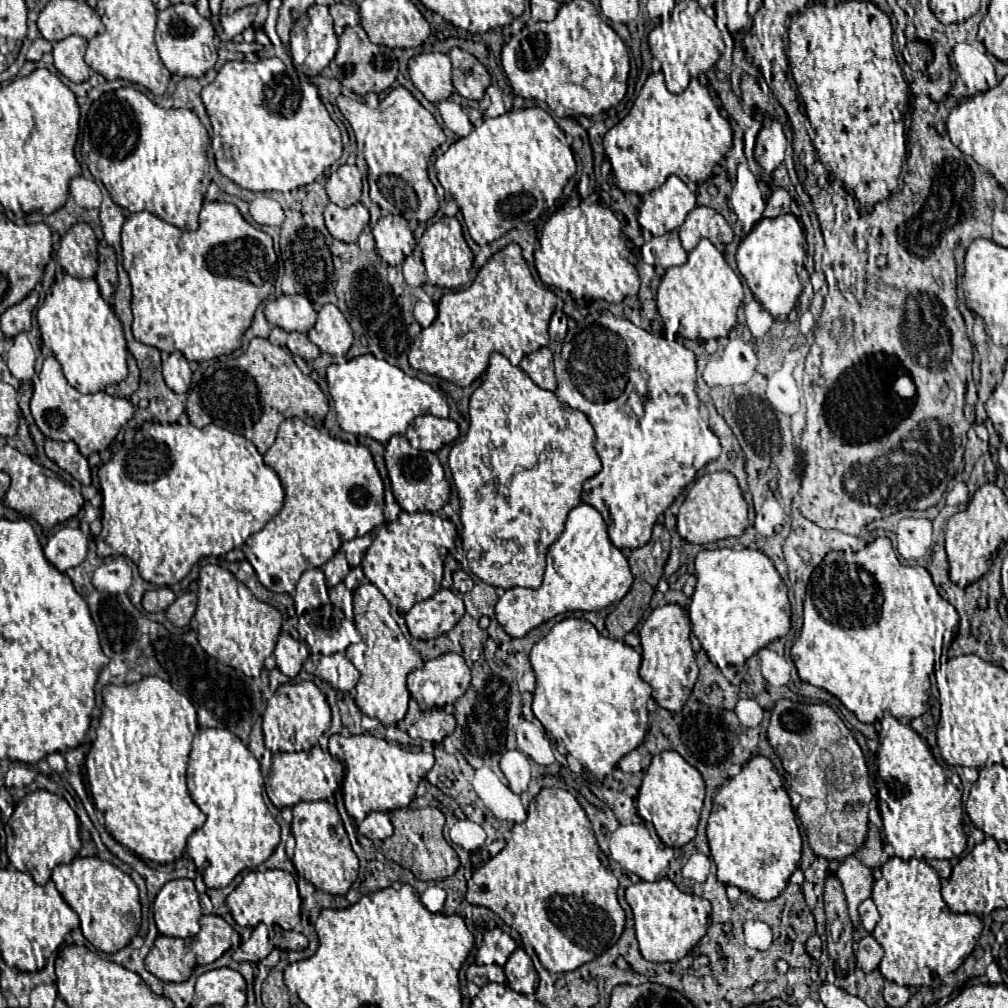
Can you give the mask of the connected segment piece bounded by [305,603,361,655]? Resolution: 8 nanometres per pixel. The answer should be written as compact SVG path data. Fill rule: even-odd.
M331 603L322 607L321 627L317 629L318 636L316 636L316 634L307 634L305 637L305 642L311 653L330 655L335 652L345 651L348 646L361 641L360 634L355 627L354 621L348 620L343 612Z

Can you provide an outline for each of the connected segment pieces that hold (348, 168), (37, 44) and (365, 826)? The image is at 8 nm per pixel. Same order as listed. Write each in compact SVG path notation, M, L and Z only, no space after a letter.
M340 165L326 183L326 193L338 207L348 207L360 201L362 175L356 165Z
M36 37L36 41L30 45L28 49L28 61L40 61L44 53L50 53L52 51L52 43L46 41L44 37Z
M378 811L368 813L368 817L358 824L358 833L365 835L368 839L382 841L382 839L390 837L392 831L394 831L394 827L392 827L388 815L386 813L378 813Z

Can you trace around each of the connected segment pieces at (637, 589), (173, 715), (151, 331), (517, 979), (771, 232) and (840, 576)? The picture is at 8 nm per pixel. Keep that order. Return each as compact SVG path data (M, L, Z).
M658 521L654 525L654 533L652 533L652 539L644 545L644 547L638 547L630 553L628 557L628 563L630 563L630 569L632 569L632 575L634 575L634 583L632 583L632 589L626 593L626 597L616 605L616 609L606 617L606 629L610 633L612 639L622 639L626 633L630 633L638 621L642 619L644 611L648 609L650 605L650 599L652 599L652 593L654 593L654 587L662 575L662 569L664 569L664 563L668 559L668 553L670 553L670 535L666 531L666 527L662 525L662 521Z
M144 677L130 685L106 685L102 689L104 707L96 729L94 747L85 758L84 769L90 783L94 807L104 815L106 829L138 857L154 863L170 863L178 859L186 847L188 835L206 821L204 813L190 799L186 789L186 765L192 751L192 739L198 733L194 705L160 677Z
M204 201L204 207L200 211L200 227L196 231L180 231L178 227L162 221L160 217L148 213L148 211L140 211L140 213L132 213L126 223L122 225L122 265L130 277L132 283L132 315L134 315L134 323L132 323L132 333L134 337L150 347L156 347L160 351L180 351L184 353L184 357L188 361L208 361L220 355L230 355L232 351L240 349L242 345L242 337L244 331L250 327L252 317L256 307L274 293L274 275L278 271L278 259L272 247L272 237L268 233L264 233L262 229L250 225L248 221L244 221L244 217L240 215L240 211L230 205L230 203L222 203L222 201Z
M518 947L504 965L508 985L522 995L534 995L538 987L538 973L532 965L532 959L526 955L522 947Z
M780 215L774 219L760 219L756 227L744 237L736 251L736 263L740 275L746 279L756 301L774 317L786 317L798 303L804 281L800 277L810 277L805 269L807 258L804 248L804 231L794 215Z
M878 537L854 553L850 561L844 561L844 553L832 551L814 569L804 599L802 633L792 645L790 655L802 681L836 695L862 723L880 721L884 711L890 711L896 719L914 719L928 711L930 673L936 671L935 649L951 645L958 624L956 609L938 595L930 573L924 567L902 565L890 539Z

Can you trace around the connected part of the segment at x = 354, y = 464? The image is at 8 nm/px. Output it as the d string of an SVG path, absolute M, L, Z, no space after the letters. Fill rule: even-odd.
M292 417L280 423L274 445L264 453L264 463L278 473L284 485L284 491L286 491L284 507L274 519L270 519L264 525L264 529L248 537L248 541L241 549L245 559L250 561L260 583L266 589L294 595L296 583L304 571L322 567L340 549L342 541L350 541L358 535L370 533L384 521L384 515L382 515L384 483L368 447L352 445L352 443L334 439L330 435L324 435L316 427L304 423L298 417Z

